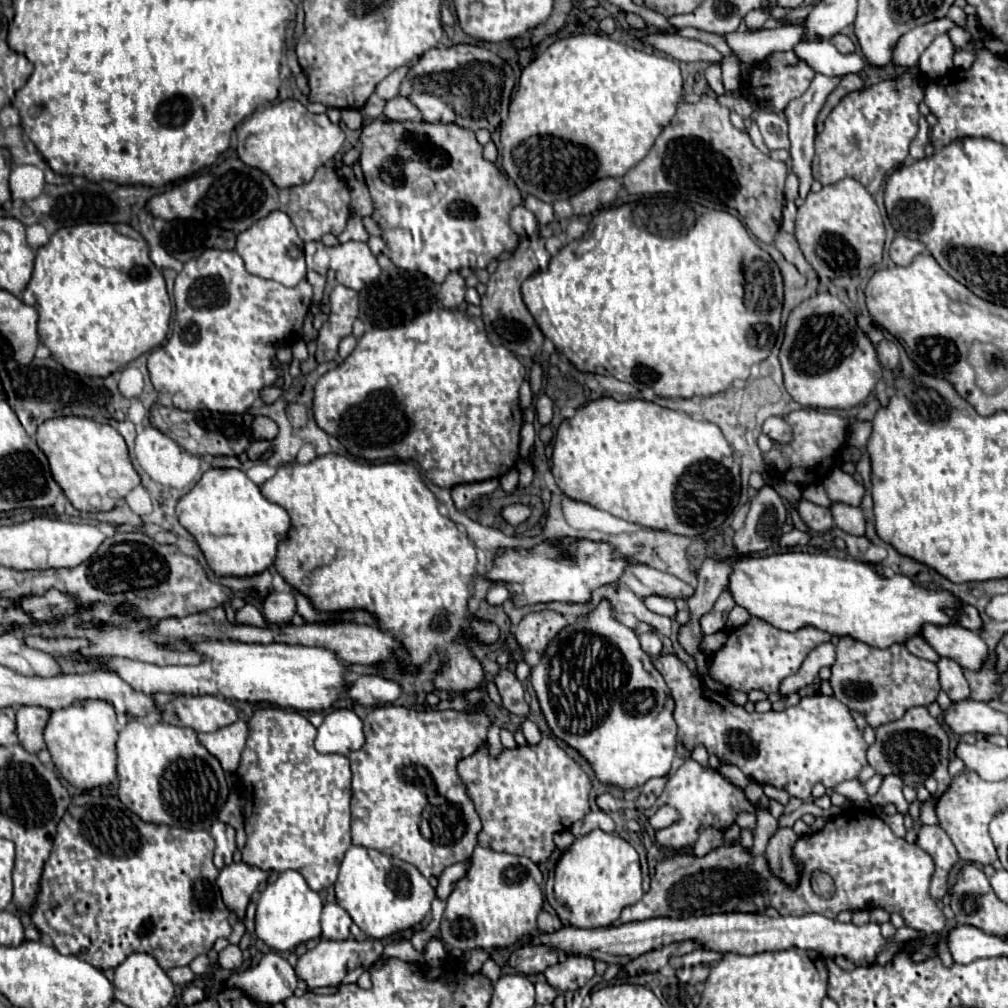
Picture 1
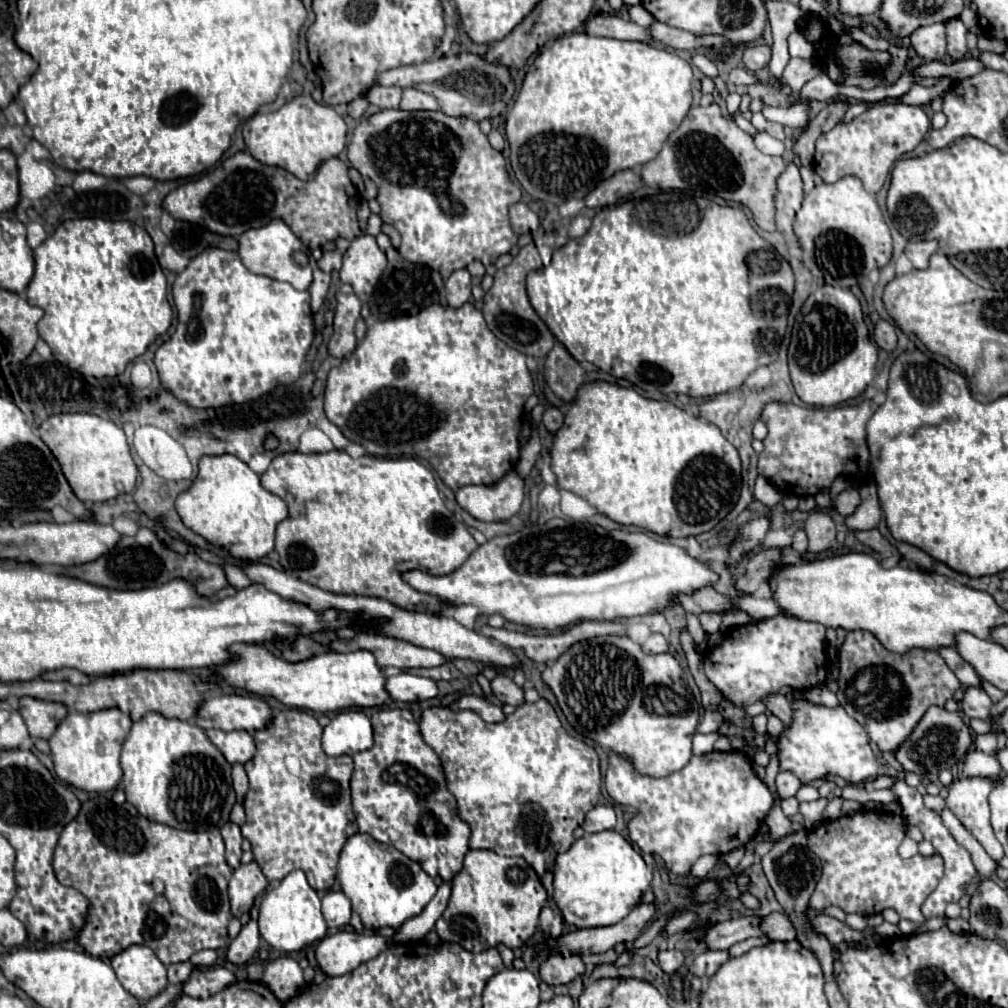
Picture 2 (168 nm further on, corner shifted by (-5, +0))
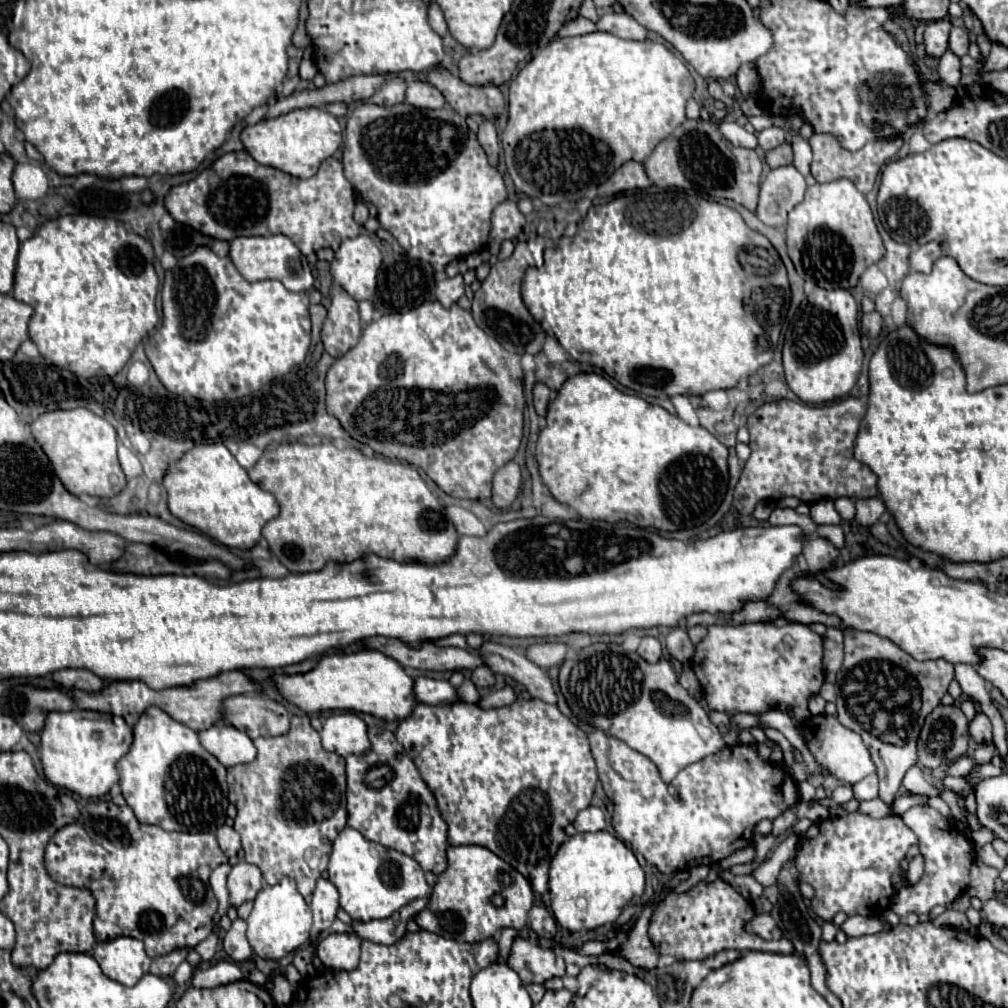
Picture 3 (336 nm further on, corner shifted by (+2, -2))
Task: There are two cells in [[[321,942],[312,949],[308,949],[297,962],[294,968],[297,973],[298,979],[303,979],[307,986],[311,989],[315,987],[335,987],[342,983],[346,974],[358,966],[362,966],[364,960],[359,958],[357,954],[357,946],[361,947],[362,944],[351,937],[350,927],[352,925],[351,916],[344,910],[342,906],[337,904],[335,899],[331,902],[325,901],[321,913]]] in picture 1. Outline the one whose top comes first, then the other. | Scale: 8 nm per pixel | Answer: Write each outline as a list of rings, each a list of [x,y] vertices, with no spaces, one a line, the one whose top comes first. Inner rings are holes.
[[[335,899],[325,901],[321,913],[321,938],[326,940],[347,940],[351,937],[351,916]]]
[[[350,937],[347,940],[326,940],[312,949],[308,949],[294,968],[298,979],[303,979],[311,989],[315,987],[335,987],[342,983],[346,974],[364,960],[357,954],[357,946],[362,944]]]

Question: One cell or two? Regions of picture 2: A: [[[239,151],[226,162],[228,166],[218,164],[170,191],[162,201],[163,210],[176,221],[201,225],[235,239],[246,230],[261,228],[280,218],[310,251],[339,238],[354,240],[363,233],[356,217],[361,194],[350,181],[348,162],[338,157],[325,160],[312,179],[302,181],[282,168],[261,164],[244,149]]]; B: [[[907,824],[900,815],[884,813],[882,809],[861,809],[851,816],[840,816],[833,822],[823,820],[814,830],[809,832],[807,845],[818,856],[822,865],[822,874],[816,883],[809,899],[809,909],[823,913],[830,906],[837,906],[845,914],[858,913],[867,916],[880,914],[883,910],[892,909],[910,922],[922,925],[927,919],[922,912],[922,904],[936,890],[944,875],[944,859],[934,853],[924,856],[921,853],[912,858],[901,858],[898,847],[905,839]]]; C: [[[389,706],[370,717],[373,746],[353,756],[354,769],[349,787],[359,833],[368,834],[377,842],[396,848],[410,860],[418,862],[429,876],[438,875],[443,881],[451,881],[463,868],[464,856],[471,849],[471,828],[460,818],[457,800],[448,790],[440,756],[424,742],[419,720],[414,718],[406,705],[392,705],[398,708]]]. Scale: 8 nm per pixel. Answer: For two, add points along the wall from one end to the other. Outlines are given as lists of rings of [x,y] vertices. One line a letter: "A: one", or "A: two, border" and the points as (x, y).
A: one
B: one
C: one

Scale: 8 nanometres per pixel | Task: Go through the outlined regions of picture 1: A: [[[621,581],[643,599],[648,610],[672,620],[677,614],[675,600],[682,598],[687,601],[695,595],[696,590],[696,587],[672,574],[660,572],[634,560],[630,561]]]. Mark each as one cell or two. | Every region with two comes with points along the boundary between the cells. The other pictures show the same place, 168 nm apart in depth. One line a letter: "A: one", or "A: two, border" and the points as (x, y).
A: two, border (643, 599), (649, 595), (656, 594), (674, 601)

